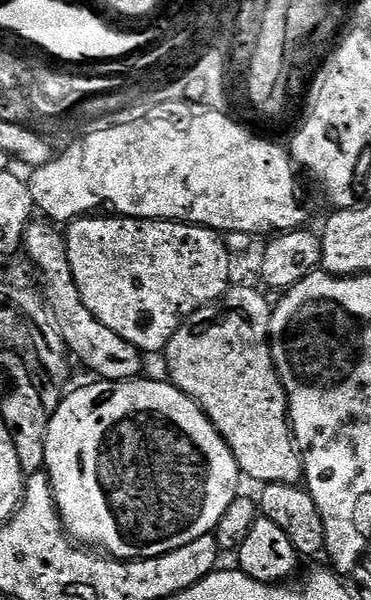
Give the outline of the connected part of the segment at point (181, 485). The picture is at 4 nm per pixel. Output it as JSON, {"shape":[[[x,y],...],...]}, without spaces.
{"shape":[[[138,377],[135,379],[128,379],[122,383],[111,383],[108,381],[92,381],[86,387],[81,387],[78,391],[73,391],[64,396],[59,405],[57,412],[50,414],[49,428],[47,429],[47,441],[45,442],[45,470],[49,472],[49,480],[53,486],[53,496],[57,502],[57,511],[61,514],[61,523],[65,526],[65,530],[69,532],[70,536],[78,544],[84,545],[89,549],[100,549],[106,556],[115,559],[154,559],[160,555],[166,555],[171,553],[175,549],[179,549],[183,545],[191,545],[191,541],[195,541],[199,537],[204,535],[214,534],[219,525],[219,521],[223,517],[223,513],[227,513],[227,505],[231,505],[231,501],[235,501],[239,498],[239,491],[237,491],[237,482],[242,482],[243,476],[241,470],[237,468],[237,462],[235,457],[231,453],[231,449],[221,440],[221,434],[215,429],[215,425],[211,425],[211,421],[205,414],[202,413],[201,407],[191,397],[187,397],[177,387],[173,386],[168,381],[162,381],[160,383],[157,379],[145,379],[146,377]]]}

